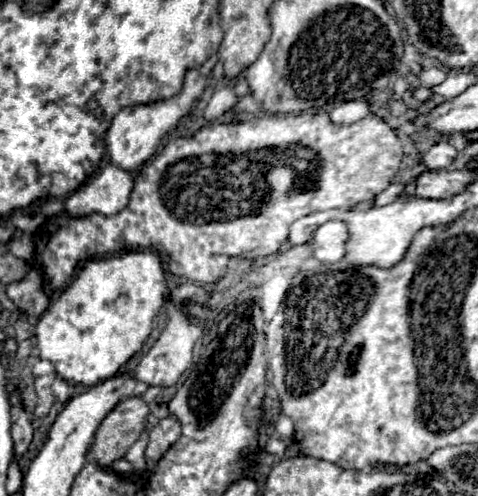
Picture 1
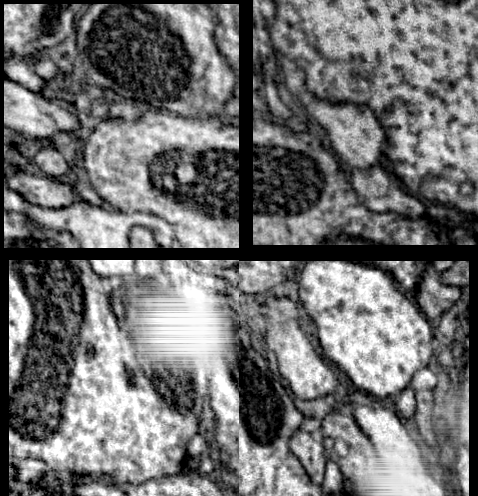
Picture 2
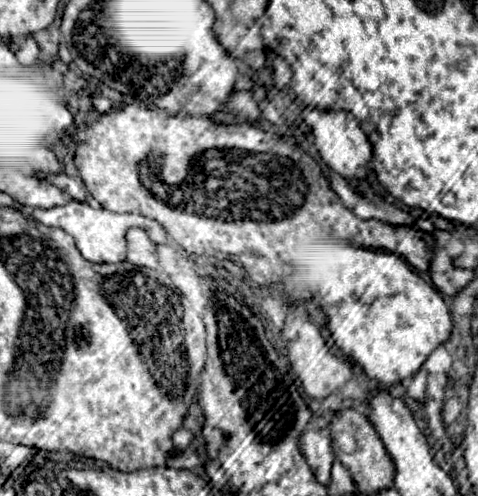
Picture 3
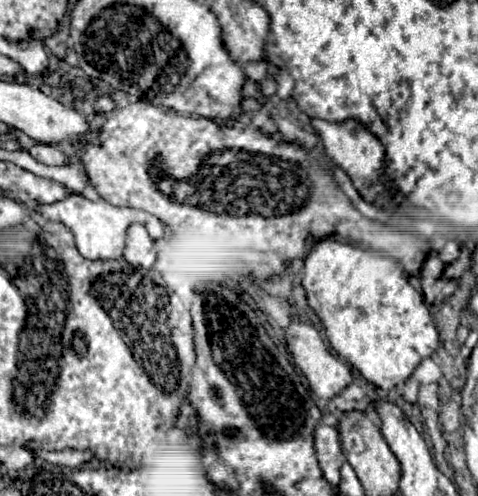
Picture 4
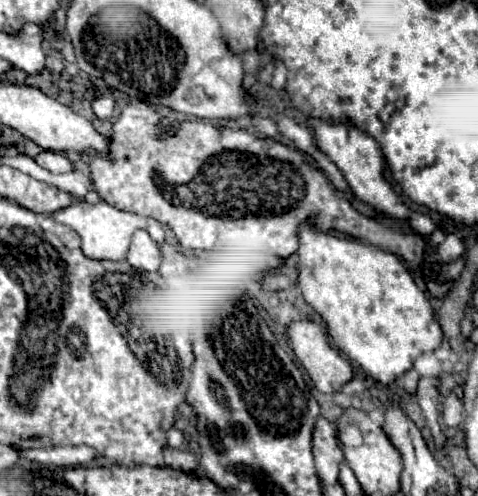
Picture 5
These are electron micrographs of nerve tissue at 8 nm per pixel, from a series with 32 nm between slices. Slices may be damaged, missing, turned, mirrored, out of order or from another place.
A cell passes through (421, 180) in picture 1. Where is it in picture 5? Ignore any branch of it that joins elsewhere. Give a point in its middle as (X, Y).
(27, 193)

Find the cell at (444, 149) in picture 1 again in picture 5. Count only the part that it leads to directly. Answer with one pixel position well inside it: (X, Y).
(55, 163)

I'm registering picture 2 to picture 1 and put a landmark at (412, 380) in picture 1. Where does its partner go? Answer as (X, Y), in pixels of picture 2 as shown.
(73, 390)

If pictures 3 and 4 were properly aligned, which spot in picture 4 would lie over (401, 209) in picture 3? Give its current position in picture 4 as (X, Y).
(405, 209)

